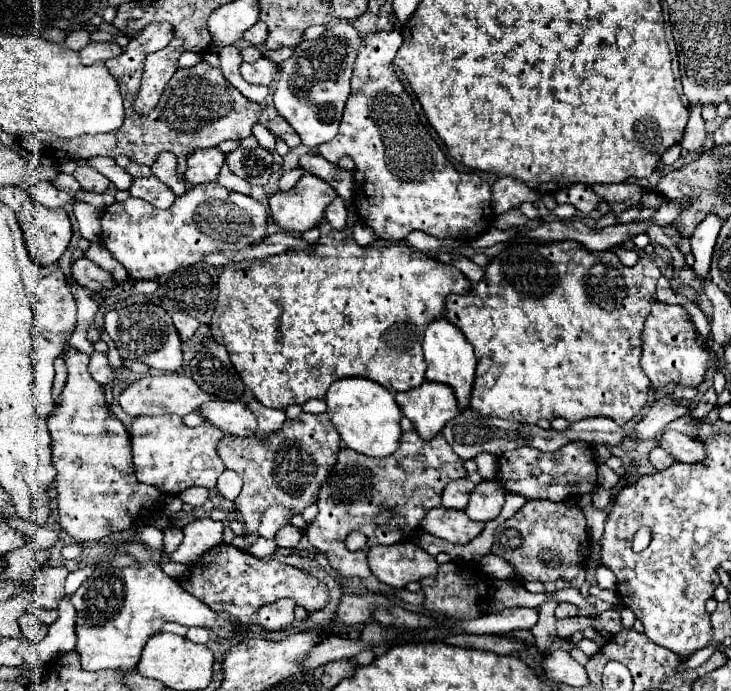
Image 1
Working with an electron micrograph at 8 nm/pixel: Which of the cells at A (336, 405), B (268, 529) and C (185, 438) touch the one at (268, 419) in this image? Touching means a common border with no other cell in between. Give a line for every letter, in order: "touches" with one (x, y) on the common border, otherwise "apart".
A: apart
B: apart
C: apart

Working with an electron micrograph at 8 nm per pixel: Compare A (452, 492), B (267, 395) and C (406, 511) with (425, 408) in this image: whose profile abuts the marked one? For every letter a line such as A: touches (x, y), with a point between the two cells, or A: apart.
A: apart
B: touches (410, 389)
C: touches (423, 438)

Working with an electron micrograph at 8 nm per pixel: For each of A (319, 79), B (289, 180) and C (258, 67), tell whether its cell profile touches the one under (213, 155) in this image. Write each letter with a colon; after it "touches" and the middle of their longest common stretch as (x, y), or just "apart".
A: apart
B: apart
C: apart

